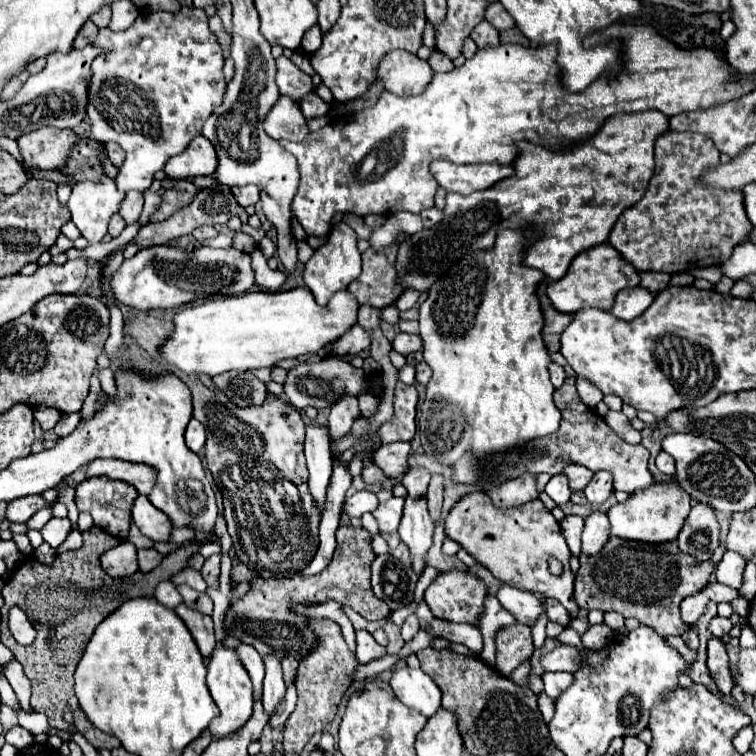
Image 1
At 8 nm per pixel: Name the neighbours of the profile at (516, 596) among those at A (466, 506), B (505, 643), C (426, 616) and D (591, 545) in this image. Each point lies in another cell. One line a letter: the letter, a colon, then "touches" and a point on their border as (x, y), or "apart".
A: touches (517, 587)
B: touches (524, 624)
C: apart
D: apart

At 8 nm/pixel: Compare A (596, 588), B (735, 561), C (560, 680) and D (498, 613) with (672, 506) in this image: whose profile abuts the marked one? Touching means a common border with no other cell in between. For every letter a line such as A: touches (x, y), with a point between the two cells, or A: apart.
A: touches (642, 541)
B: apart
C: apart
D: apart

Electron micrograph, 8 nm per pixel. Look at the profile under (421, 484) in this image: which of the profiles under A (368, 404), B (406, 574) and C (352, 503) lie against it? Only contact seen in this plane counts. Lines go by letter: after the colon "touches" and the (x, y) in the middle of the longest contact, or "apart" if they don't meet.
A: apart
B: apart
C: apart

